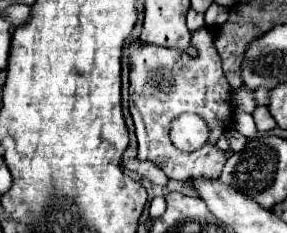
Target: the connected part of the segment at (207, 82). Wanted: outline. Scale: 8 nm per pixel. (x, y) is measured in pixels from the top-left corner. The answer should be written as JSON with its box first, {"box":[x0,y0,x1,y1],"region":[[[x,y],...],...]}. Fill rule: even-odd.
{"box":[129,27,233,183],"region":[[[207,27],[195,31],[191,37],[191,47],[197,51],[195,57],[179,49],[149,45],[141,41],[133,41],[129,47],[129,111],[135,121],[135,133],[139,143],[137,159],[155,163],[169,179],[177,179],[183,183],[199,177],[219,177],[227,157],[221,149],[215,147],[215,141],[223,135],[225,127],[231,125],[233,119],[231,87],[221,71],[221,57],[213,45],[213,33]],[[181,113],[195,113],[203,117],[209,127],[207,143],[193,153],[179,151],[169,139],[171,123]]]}

